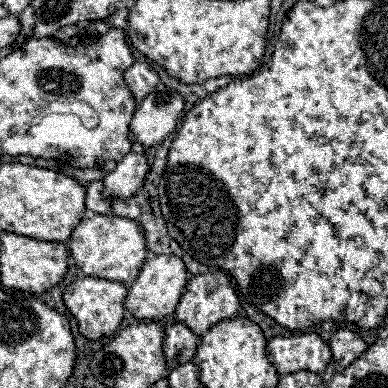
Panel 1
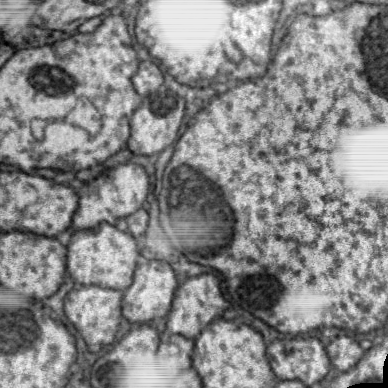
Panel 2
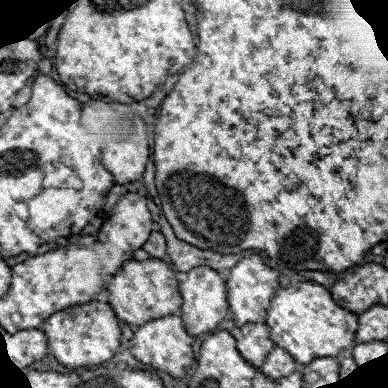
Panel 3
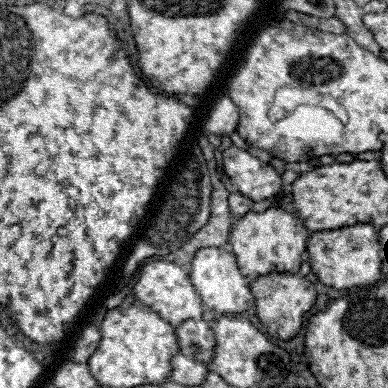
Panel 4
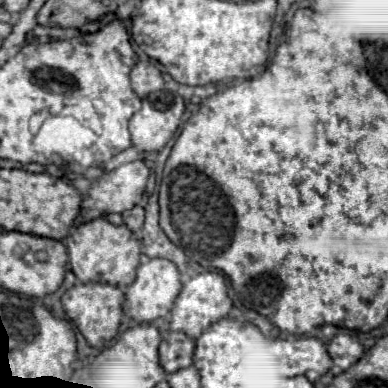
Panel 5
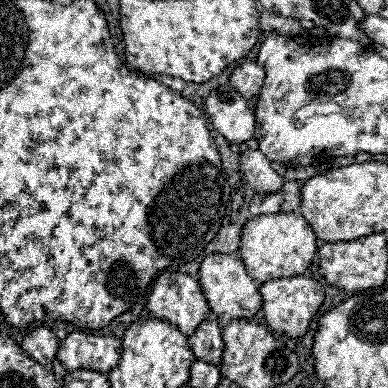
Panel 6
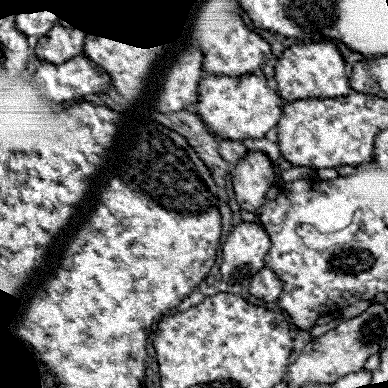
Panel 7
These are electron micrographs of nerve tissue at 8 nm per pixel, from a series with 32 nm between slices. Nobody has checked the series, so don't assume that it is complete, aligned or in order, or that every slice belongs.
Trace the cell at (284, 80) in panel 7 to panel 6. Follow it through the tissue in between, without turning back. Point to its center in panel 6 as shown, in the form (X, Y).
(361, 265)

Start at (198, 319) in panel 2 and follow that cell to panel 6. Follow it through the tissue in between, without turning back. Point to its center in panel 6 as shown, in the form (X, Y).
(177, 298)

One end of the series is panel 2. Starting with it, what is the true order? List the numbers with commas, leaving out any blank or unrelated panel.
2, 3, 5, 4, 7, 1, 6

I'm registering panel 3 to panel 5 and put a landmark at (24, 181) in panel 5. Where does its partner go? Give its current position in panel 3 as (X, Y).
(39, 265)

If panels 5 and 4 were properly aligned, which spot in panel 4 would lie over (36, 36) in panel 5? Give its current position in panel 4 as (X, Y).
(337, 27)

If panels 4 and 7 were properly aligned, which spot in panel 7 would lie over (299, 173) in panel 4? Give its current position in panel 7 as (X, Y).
(296, 165)

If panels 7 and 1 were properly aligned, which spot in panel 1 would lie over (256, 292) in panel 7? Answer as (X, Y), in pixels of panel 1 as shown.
(153, 74)

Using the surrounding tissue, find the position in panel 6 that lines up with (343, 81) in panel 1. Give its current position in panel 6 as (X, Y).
(44, 81)

